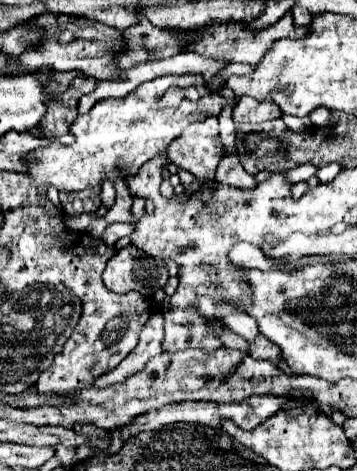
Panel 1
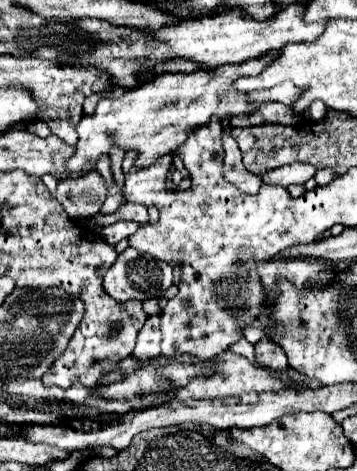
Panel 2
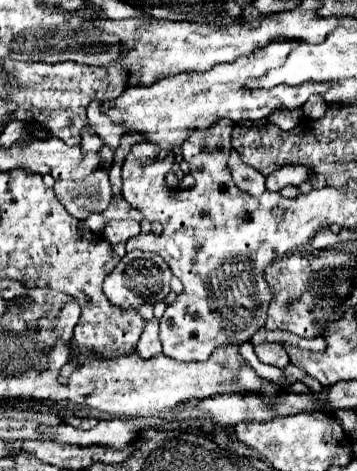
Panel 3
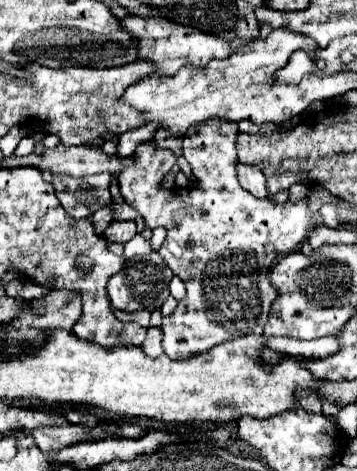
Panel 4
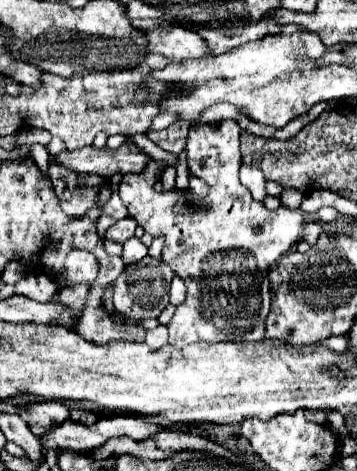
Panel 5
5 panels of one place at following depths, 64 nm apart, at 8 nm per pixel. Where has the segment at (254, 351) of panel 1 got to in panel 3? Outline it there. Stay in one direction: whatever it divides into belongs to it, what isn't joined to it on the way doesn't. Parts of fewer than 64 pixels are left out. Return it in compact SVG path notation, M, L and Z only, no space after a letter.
M264 342L260 346L255 346L254 351L261 362L280 368L280 370L284 370L284 364L290 362L288 354L284 352L284 346L280 344Z

